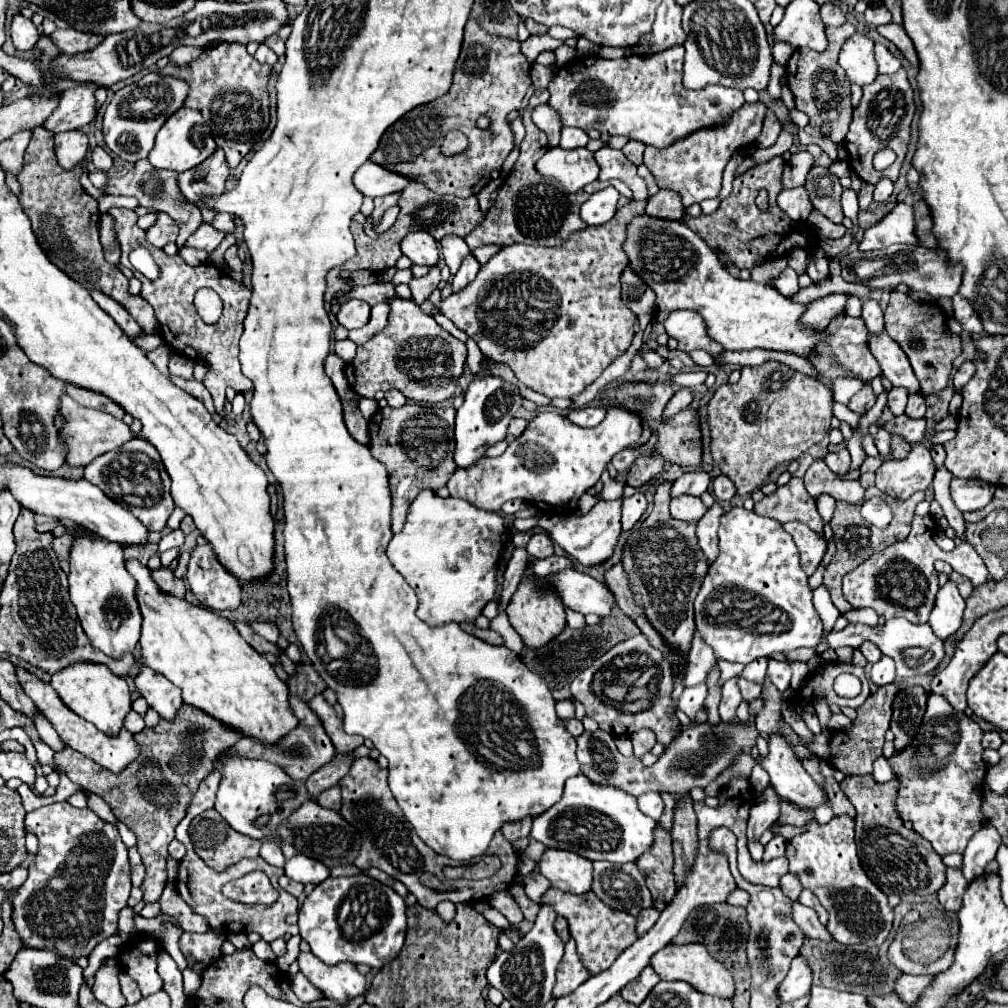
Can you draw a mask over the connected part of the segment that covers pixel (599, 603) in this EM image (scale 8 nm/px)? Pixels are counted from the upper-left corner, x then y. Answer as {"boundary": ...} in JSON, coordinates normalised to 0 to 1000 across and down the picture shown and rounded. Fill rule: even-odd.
{"boundary":[[[559,565],[557,569],[545,571],[541,575],[551,583],[561,601],[580,611],[592,609],[600,613],[610,601],[610,589],[598,577],[574,565]]]}

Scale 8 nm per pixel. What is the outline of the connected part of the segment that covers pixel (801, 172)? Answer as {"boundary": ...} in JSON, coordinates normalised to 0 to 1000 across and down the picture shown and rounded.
{"boundary":[[[791,151],[779,161],[779,165],[791,165],[791,185],[793,183],[797,185],[797,181],[799,181],[799,173],[801,173],[801,167],[803,167],[803,157],[807,157],[807,155]]]}

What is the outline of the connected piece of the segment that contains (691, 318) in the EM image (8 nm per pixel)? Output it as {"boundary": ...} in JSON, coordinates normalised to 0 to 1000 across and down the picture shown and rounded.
{"boundary":[[[672,308],[672,310],[664,312],[664,315],[660,317],[658,323],[660,323],[662,331],[674,339],[674,347],[678,347],[678,349],[688,349],[693,345],[703,349],[705,353],[711,353],[717,349],[717,345],[711,343],[711,339],[703,337],[703,333],[699,331],[697,315],[691,313],[691,310]]]}

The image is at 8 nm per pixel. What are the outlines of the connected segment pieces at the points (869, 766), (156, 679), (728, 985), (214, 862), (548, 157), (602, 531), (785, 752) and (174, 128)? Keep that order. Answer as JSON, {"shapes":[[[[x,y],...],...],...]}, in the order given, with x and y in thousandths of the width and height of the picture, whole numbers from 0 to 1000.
{"shapes":[[[[880,679],[874,681],[868,688],[864,688],[858,698],[854,702],[850,702],[850,712],[846,716],[844,722],[840,724],[832,724],[826,726],[822,740],[824,740],[824,748],[826,748],[826,760],[830,764],[834,764],[838,770],[856,770],[862,768],[866,764],[866,754],[872,752],[876,746],[876,736],[878,736],[878,726],[882,722],[882,714],[884,714],[884,698],[886,698],[886,690],[890,688],[892,679]]],[[[142,663],[134,671],[134,679],[136,685],[144,690],[146,698],[166,714],[170,714],[182,698],[180,685],[172,677],[168,677],[162,669],[156,669],[150,663]]],[[[664,937],[664,938],[656,940],[652,946],[648,946],[646,960],[654,966],[656,972],[680,972],[688,980],[691,980],[699,986],[707,986],[713,990],[727,988],[727,970],[725,970],[723,962],[715,954],[711,954],[697,937],[676,937],[676,938]]],[[[211,802],[191,812],[188,827],[193,845],[211,863],[221,863],[223,859],[233,857],[239,851],[257,849],[259,837],[247,829],[233,825]]],[[[545,147],[543,153],[533,161],[533,171],[537,175],[551,177],[561,185],[563,190],[572,190],[584,181],[592,179],[594,165],[588,157],[588,151],[582,147],[559,149],[559,147]]],[[[620,480],[616,494],[612,494],[612,496],[596,496],[596,498],[590,500],[580,512],[572,512],[572,510],[553,512],[553,510],[547,510],[547,512],[539,512],[533,522],[537,522],[539,526],[543,526],[545,532],[551,534],[551,538],[553,538],[568,556],[574,556],[574,558],[580,560],[580,562],[594,560],[594,558],[602,556],[602,554],[608,550],[608,542],[612,540],[612,534],[614,534],[614,530],[616,530],[616,500],[618,500],[618,494],[624,494],[624,492],[628,492],[630,488],[632,488],[632,486],[630,486],[628,482]]],[[[763,728],[763,748],[753,750],[751,758],[763,768],[765,780],[779,794],[797,802],[811,802],[814,796],[818,796],[816,784],[799,766],[775,728]]],[[[178,107],[172,115],[168,115],[168,119],[160,125],[154,145],[148,151],[148,161],[154,167],[162,167],[162,169],[172,169],[172,171],[184,171],[195,163],[199,163],[207,153],[211,153],[213,149],[213,141],[209,131],[203,125],[203,119],[199,115],[197,109],[189,109],[189,107]]]]}

